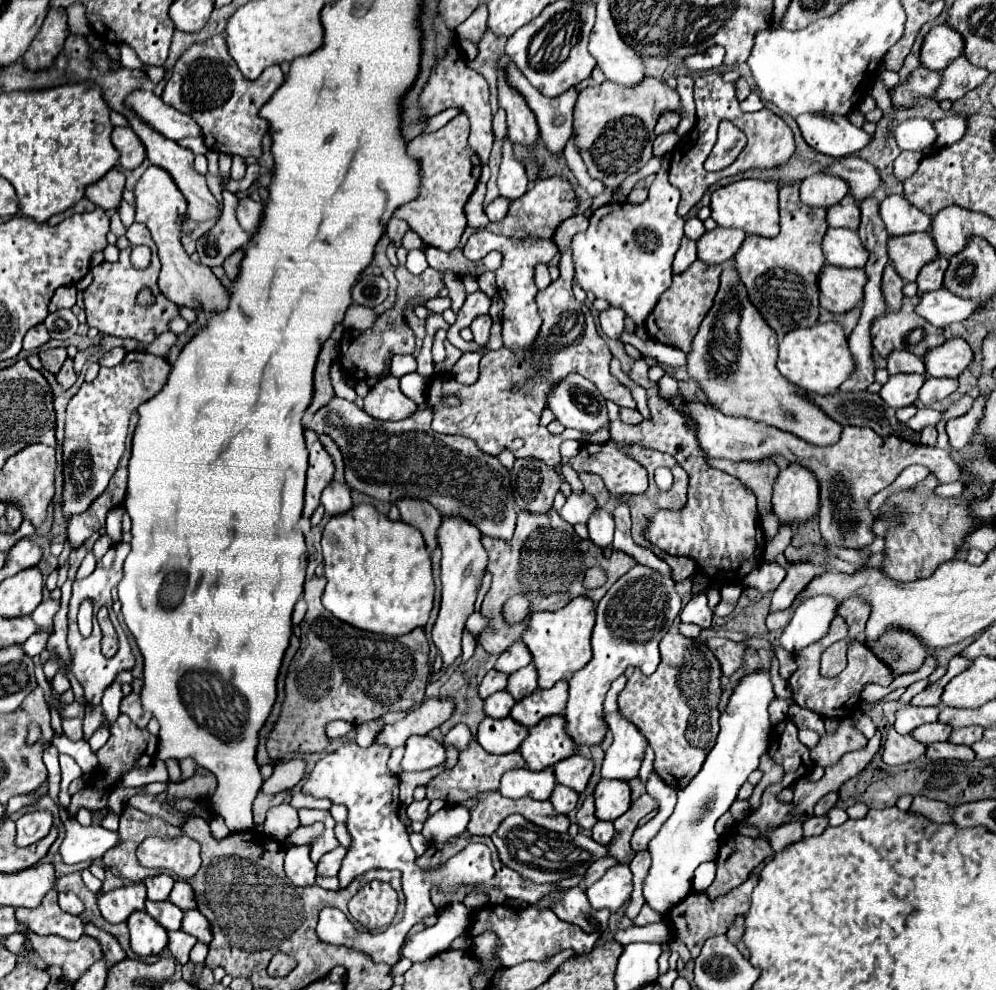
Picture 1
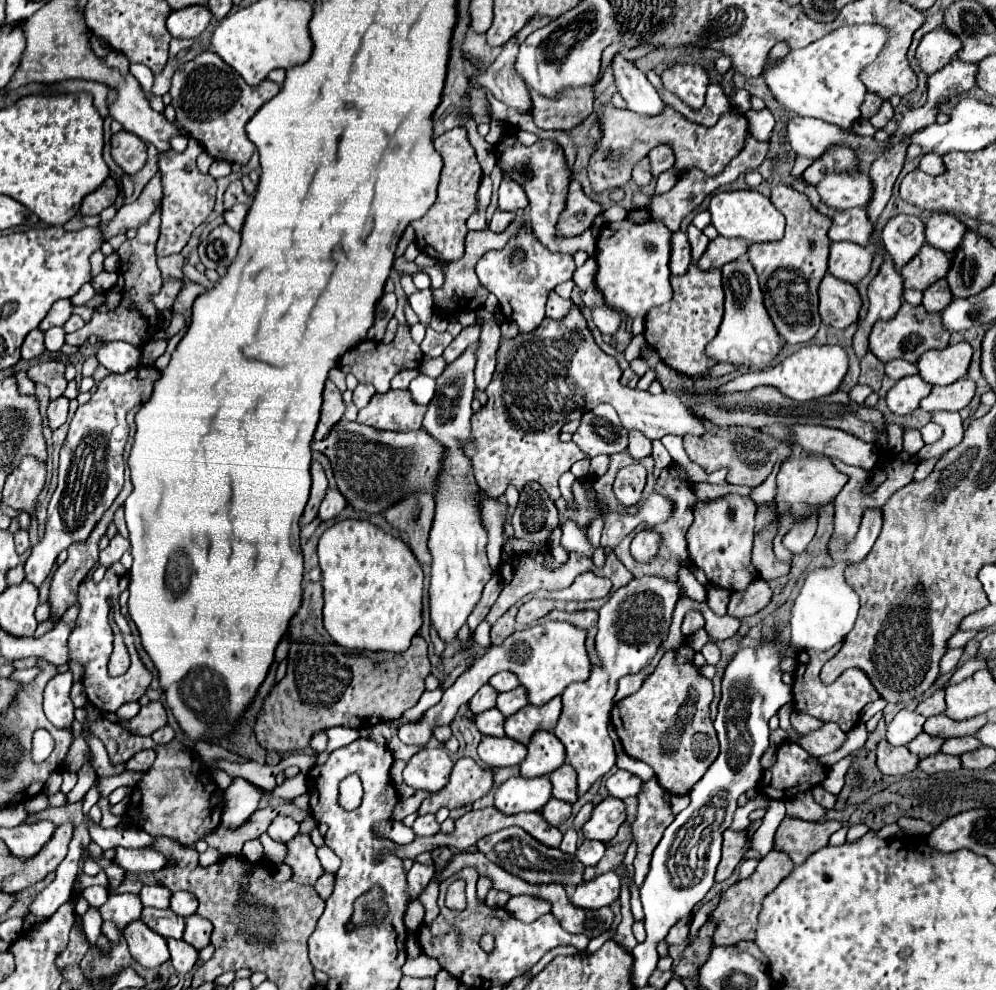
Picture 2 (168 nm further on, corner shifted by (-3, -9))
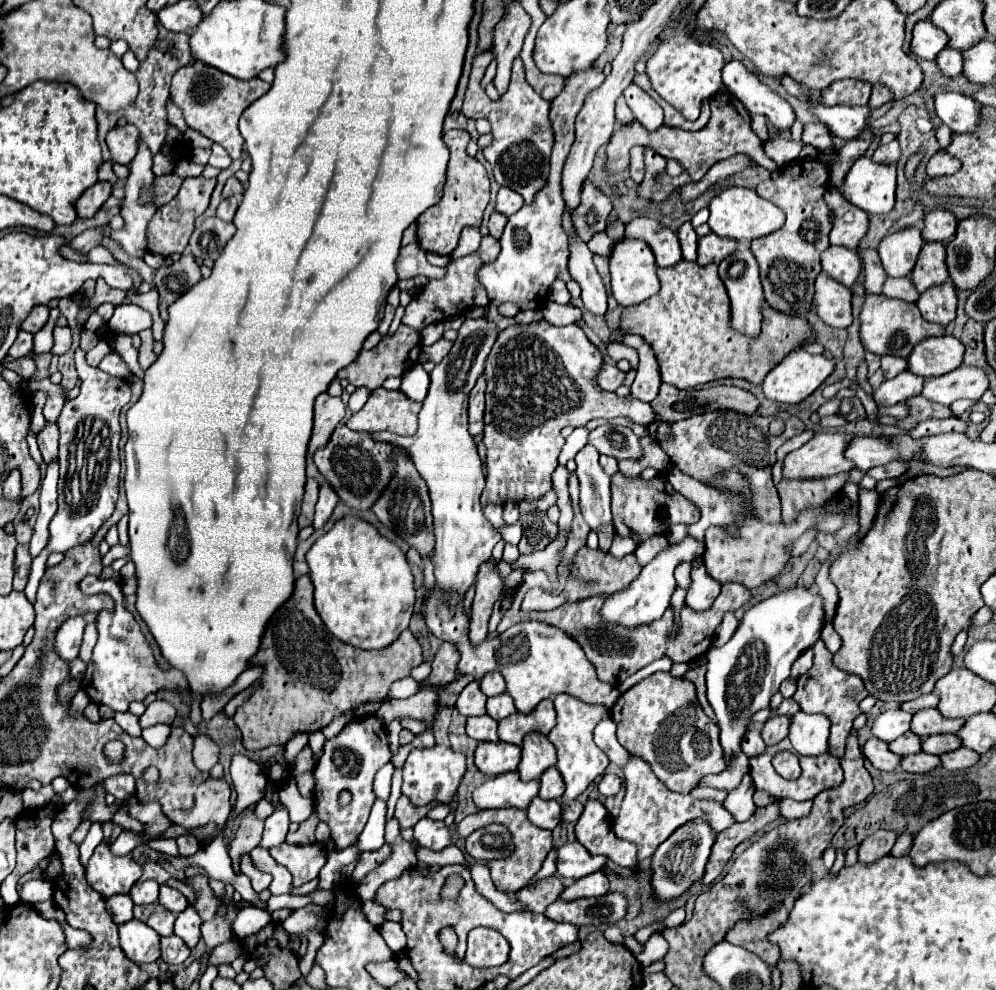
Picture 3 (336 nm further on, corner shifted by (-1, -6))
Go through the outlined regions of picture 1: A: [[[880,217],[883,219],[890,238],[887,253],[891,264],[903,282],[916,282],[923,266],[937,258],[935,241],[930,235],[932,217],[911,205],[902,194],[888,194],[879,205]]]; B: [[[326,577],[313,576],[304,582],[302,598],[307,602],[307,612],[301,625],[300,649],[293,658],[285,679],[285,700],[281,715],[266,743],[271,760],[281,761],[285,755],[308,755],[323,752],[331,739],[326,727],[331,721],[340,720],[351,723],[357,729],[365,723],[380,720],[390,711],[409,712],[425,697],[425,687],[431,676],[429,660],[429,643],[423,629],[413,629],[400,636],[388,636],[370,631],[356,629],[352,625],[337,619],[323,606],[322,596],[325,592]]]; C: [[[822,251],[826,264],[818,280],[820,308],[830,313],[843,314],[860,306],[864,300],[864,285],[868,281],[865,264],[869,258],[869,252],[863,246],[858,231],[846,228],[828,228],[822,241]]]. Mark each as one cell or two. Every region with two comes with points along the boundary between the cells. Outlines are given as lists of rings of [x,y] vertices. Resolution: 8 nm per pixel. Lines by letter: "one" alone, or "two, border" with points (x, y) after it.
A: two, border (928, 231), (923, 230), (890, 236)
B: one
C: two, border (826, 264), (845, 267), (863, 268)

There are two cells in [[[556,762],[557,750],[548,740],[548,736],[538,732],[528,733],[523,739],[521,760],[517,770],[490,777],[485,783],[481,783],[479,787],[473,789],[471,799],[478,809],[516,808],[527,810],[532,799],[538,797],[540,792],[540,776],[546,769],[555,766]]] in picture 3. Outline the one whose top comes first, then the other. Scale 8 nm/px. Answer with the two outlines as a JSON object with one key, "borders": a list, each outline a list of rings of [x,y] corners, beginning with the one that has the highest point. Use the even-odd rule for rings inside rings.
{"borders":[[[[532,732],[524,736],[521,746],[521,760],[517,771],[522,781],[540,780],[540,776],[555,766],[557,750],[547,735]]],[[[517,770],[501,775],[493,776],[481,783],[479,787],[473,789],[472,800],[478,809],[503,809],[516,808],[527,810],[532,799],[538,797],[540,792],[540,780],[522,781]]]]}

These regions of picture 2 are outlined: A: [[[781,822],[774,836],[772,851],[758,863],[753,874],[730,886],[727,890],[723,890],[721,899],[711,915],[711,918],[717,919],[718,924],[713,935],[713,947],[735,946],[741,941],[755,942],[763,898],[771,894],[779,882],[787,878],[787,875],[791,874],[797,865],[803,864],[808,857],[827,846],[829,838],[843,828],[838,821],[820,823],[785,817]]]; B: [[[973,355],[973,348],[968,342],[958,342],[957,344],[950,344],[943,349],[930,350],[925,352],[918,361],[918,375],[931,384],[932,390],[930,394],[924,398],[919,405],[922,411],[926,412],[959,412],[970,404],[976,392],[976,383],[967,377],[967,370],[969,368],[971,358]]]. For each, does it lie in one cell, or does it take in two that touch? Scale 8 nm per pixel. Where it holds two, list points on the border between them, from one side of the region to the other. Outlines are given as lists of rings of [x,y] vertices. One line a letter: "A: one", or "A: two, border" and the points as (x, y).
A: two, border (772, 849), (784, 853), (795, 866)
B: two, border (966, 377), (961, 377), (946, 385), (932, 386)

